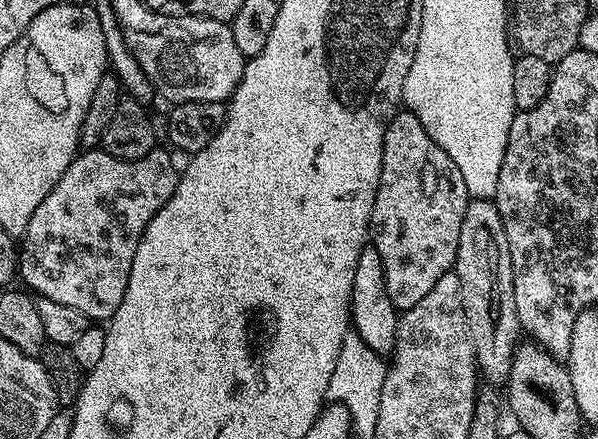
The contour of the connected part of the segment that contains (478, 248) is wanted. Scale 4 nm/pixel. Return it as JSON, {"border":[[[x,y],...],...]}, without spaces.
{"border":[[[475,198],[464,212],[464,224],[460,224],[460,244],[456,248],[453,274],[460,280],[462,303],[470,329],[470,339],[474,345],[474,354],[478,357],[478,368],[483,379],[491,387],[502,388],[510,381],[510,369],[514,351],[520,345],[520,323],[516,316],[516,296],[514,295],[514,277],[512,276],[512,256],[504,224],[496,204],[489,198]]]}

